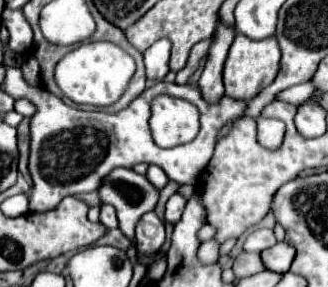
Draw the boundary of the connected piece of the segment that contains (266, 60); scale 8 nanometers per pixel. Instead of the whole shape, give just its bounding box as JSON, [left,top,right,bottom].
[224,35,280,101]

